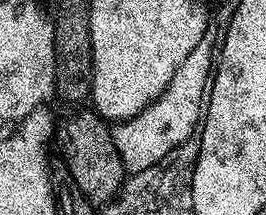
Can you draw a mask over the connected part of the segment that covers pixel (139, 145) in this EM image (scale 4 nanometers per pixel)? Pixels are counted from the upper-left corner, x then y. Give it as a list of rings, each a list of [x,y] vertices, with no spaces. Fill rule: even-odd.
[[[209,27],[205,31],[201,43],[197,43],[197,47],[193,47],[193,51],[189,51],[189,59],[185,59],[185,63],[181,63],[181,67],[177,67],[177,71],[162,95],[156,101],[152,101],[146,109],[142,109],[137,116],[129,118],[128,121],[118,122],[114,126],[117,151],[121,155],[121,163],[128,174],[141,171],[145,167],[153,167],[159,160],[165,159],[165,155],[169,154],[169,151],[173,151],[179,144],[185,143],[196,132],[201,121],[201,107],[203,106],[201,95],[204,94],[204,86],[210,82],[213,76],[213,62],[216,57],[217,33],[215,37],[215,29]]]

